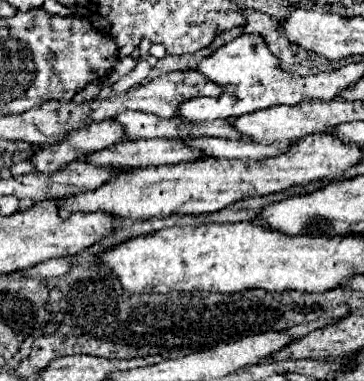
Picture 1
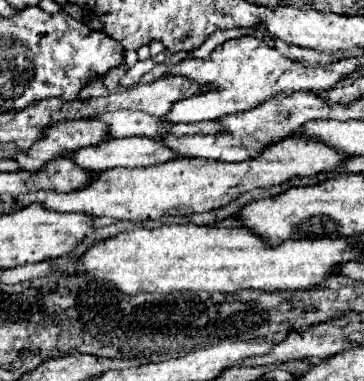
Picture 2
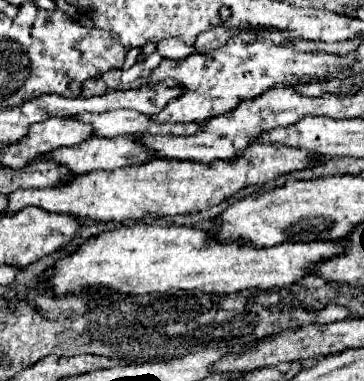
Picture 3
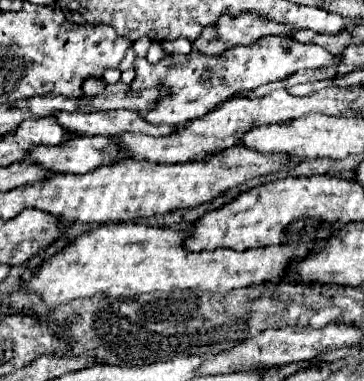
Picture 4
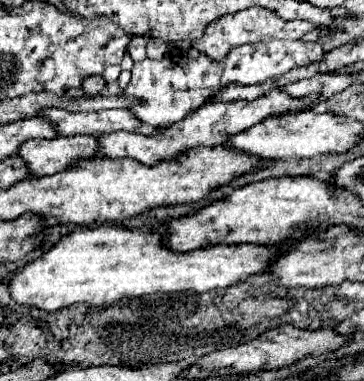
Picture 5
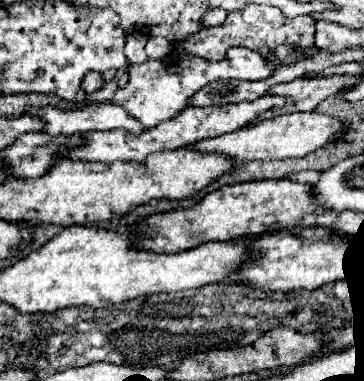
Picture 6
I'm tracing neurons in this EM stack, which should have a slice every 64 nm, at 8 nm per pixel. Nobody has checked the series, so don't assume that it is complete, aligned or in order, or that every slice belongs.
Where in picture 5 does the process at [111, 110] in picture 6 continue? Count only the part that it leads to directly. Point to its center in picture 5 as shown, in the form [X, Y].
[106, 122]

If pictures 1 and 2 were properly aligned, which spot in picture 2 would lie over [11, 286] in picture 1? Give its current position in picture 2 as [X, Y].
[11, 286]

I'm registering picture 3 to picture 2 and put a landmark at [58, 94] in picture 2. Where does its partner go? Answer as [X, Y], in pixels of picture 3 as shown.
[58, 94]

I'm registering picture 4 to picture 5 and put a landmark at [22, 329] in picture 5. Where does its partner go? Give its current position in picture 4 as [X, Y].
[22, 329]

